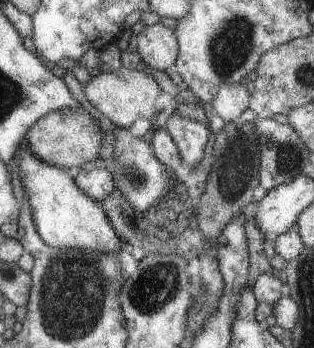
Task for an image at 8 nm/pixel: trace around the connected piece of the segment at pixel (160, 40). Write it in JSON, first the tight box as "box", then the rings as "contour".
{"box":[137,23,179,69],"contour":[[[161,23],[144,27],[137,36],[137,51],[141,59],[154,69],[173,69],[179,58],[179,40],[175,30]]]}

